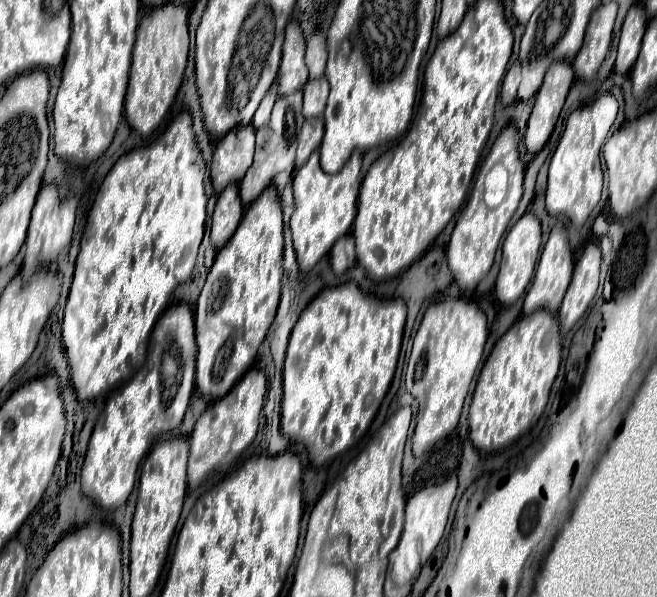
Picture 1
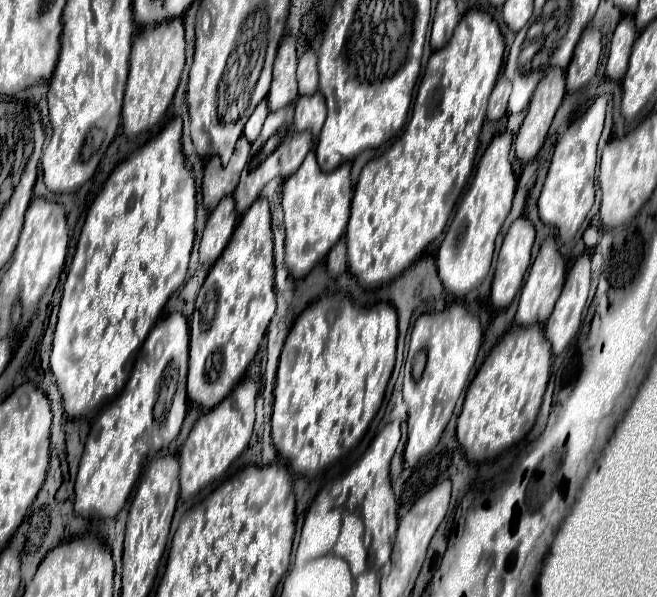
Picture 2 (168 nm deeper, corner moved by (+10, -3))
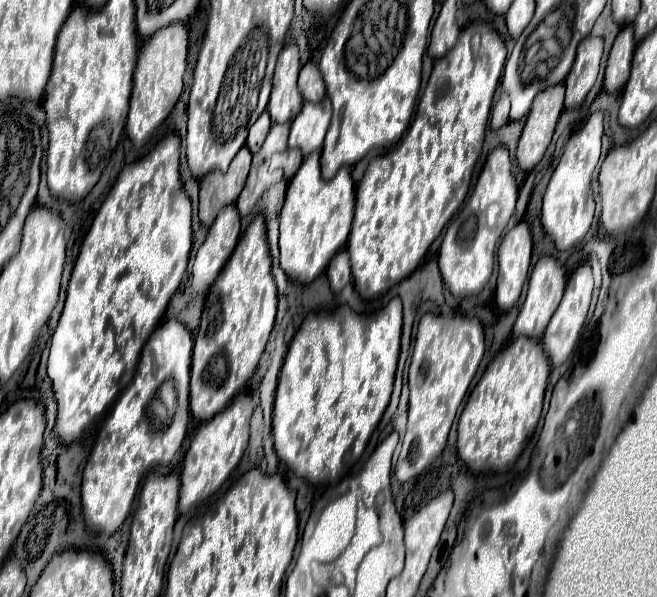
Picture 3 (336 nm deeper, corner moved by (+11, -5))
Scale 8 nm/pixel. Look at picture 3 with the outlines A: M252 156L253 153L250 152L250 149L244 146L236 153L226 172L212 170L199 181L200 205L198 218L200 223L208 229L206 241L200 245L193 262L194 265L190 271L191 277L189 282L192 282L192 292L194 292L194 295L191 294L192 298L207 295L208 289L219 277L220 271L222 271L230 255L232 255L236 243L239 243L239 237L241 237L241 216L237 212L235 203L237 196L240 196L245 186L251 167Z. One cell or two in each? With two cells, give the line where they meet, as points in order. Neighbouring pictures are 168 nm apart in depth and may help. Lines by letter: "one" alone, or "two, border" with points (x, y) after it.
A: two, border (234, 204), (226, 205), (207, 227)

